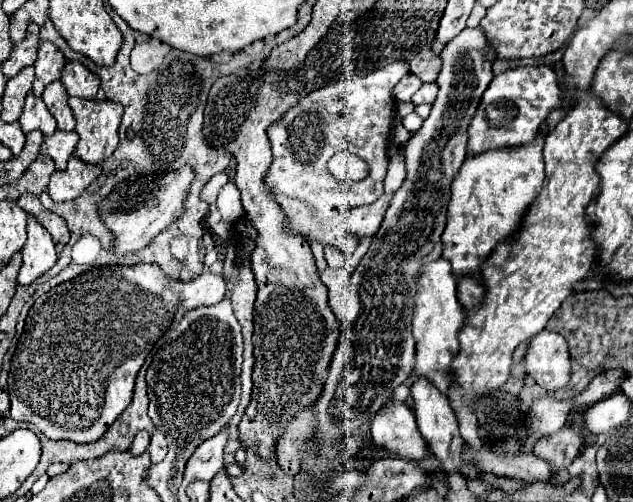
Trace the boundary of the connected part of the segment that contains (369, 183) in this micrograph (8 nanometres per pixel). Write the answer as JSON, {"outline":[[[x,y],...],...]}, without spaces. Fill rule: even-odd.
{"outline":[[[396,61],[384,69],[378,69],[366,77],[344,77],[328,87],[322,87],[304,99],[300,99],[298,105],[294,105],[280,121],[268,127],[268,141],[272,147],[272,165],[264,177],[266,187],[270,189],[274,201],[282,207],[288,219],[288,227],[292,235],[300,235],[306,241],[318,241],[322,245],[332,245],[338,249],[344,249],[344,245],[350,245],[350,239],[338,239],[338,237],[324,237],[326,235],[326,215],[328,211],[340,211],[346,213],[352,207],[372,203],[382,195],[382,183],[388,169],[388,143],[390,143],[390,129],[392,129],[392,89],[394,85],[408,73],[408,65],[404,61]],[[350,149],[352,153],[366,159],[370,165],[370,175],[364,181],[358,183],[340,183],[336,177],[328,173],[328,159],[336,151]]]}

